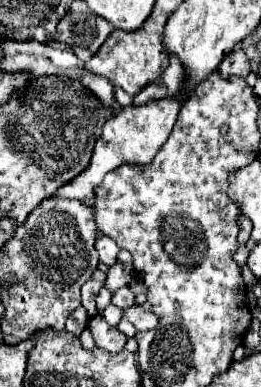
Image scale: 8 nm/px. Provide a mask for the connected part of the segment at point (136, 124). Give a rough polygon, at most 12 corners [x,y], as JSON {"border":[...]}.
{"border":[[177,96],[123,108],[105,122],[89,166],[55,196],[93,202],[121,164],[151,164]]}

